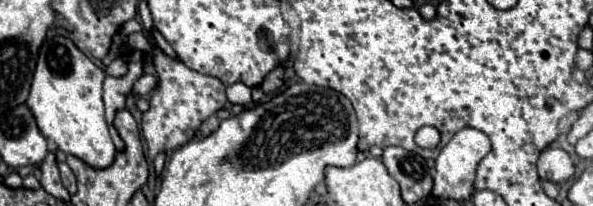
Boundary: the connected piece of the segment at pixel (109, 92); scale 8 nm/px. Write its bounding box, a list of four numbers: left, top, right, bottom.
[104,62,143,152]

